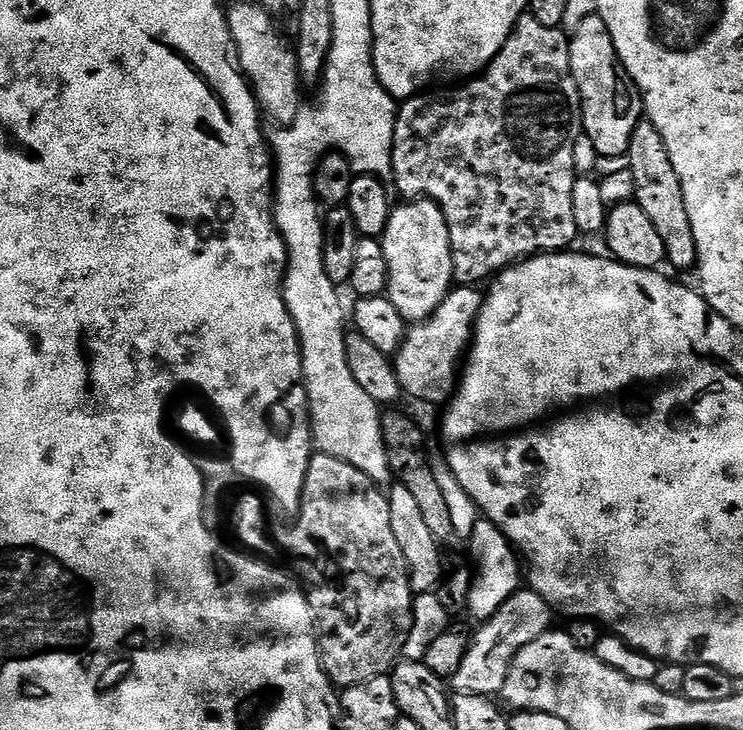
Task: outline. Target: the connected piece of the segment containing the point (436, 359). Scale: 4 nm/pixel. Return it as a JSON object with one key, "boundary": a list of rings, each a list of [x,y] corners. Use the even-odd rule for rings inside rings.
{"boundary":[[[472,286],[453,287],[428,320],[413,323],[405,331],[402,346],[394,353],[396,377],[405,397],[413,396],[416,400],[440,405],[452,399],[458,387],[462,361],[472,343],[472,333],[476,331],[482,303],[481,293],[476,291]]]}

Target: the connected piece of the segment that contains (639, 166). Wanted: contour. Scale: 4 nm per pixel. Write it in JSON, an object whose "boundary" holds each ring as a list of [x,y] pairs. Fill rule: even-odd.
{"boundary":[[[647,118],[641,119],[640,125],[634,130],[634,138],[630,138],[628,147],[629,168],[634,176],[635,203],[646,210],[650,222],[654,222],[654,230],[662,237],[662,246],[666,246],[665,261],[676,268],[695,269],[698,258],[698,246],[694,242],[694,230],[690,226],[690,214],[686,214],[686,198],[682,194],[682,186],[678,182],[678,174],[674,174],[674,162],[670,162],[670,154],[666,150],[666,142],[662,142],[662,134]]]}

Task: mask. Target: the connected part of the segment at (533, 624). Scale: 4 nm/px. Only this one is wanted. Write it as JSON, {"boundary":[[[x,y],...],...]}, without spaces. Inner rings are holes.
{"boundary":[[[521,590],[512,595],[502,607],[486,621],[471,637],[466,658],[462,658],[462,666],[450,677],[450,688],[456,694],[471,696],[495,697],[506,682],[506,674],[514,662],[516,652],[522,650],[534,638],[546,634],[553,627],[554,610],[536,592]]]}

